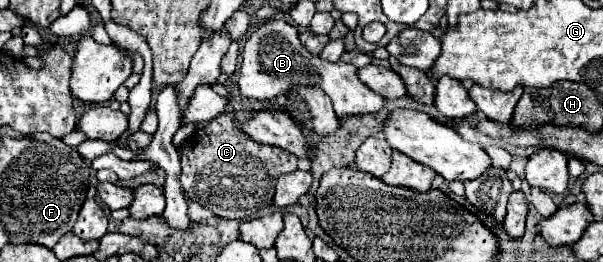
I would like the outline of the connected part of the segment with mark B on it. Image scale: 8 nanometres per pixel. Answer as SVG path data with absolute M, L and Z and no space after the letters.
M283 20L263 22L247 40L243 48L243 64L239 70L239 92L251 100L271 100L285 94L289 88L299 84L319 86L333 102L337 116L363 116L377 114L385 108L385 100L369 90L359 78L357 68L347 62L327 62L313 56L299 42L297 30Z

